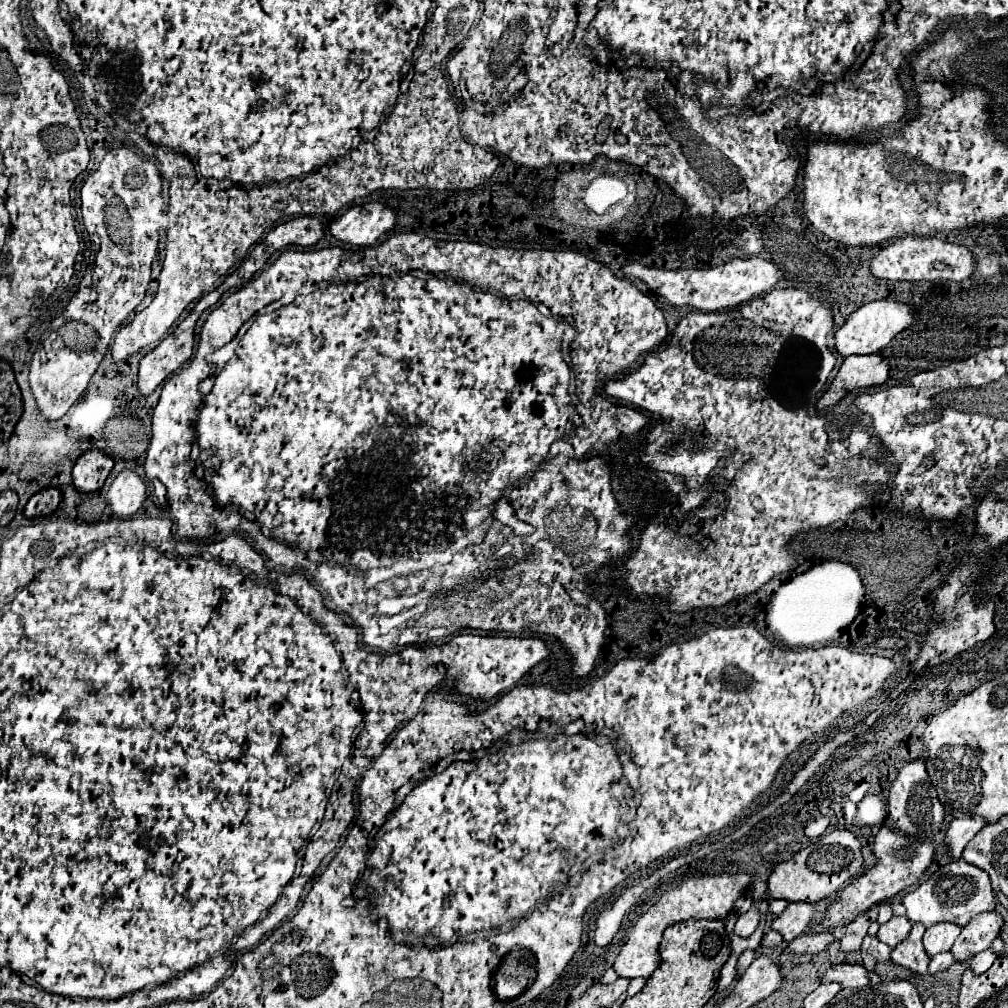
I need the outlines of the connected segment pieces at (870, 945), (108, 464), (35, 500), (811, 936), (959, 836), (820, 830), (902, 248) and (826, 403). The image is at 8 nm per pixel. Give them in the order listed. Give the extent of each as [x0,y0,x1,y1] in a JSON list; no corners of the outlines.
[[861,935,893,969],[73,449,113,493],[25,487,61,519],[785,932,835,954],[945,817,985,859],[805,817,829,839],[869,237,975,284],[816,355,889,411]]

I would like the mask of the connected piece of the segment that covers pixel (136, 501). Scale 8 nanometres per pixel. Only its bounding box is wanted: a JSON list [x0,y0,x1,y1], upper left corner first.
[107,471,145,519]

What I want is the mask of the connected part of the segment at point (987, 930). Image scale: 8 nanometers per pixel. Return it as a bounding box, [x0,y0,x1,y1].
[951,911,1003,963]

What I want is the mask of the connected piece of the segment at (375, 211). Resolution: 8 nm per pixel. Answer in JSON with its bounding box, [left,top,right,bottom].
[329,203,397,245]

